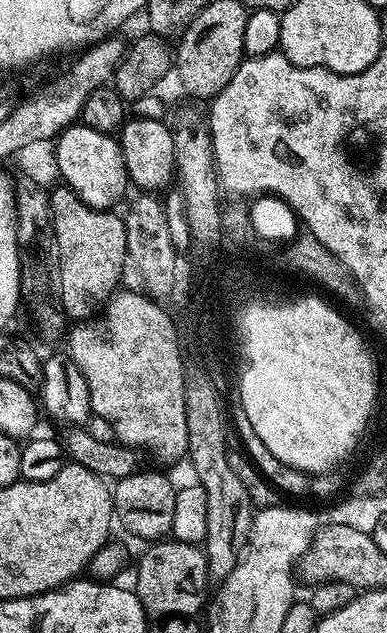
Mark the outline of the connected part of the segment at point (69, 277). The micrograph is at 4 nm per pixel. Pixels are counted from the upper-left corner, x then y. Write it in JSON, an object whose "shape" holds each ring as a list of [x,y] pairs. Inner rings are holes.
{"shape":[[[64,185],[49,191],[49,204],[59,253],[55,276],[59,306],[70,320],[92,320],[122,286],[121,274],[127,271],[125,220],[112,210],[96,211],[87,206],[70,187]]]}

